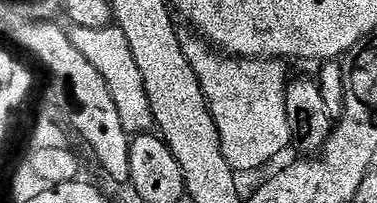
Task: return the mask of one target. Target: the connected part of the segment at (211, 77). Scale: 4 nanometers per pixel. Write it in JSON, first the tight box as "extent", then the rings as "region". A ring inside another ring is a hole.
{"extent":[182,36,292,172],"region":[[[188,36],[182,38],[184,56],[188,56],[188,64],[192,64],[192,72],[200,80],[200,88],[204,92],[206,102],[210,105],[212,120],[216,120],[216,128],[220,132],[220,148],[224,148],[224,160],[235,172],[251,171],[269,167],[273,158],[278,158],[286,149],[291,149],[292,139],[288,128],[288,108],[286,107],[286,84],[288,75],[281,61],[269,58],[236,58],[227,56],[211,47],[201,37]]]}

